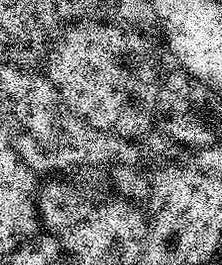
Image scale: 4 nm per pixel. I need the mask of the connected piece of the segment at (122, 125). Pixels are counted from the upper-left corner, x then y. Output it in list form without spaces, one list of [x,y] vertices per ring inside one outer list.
[[[83,25],[71,29],[67,36],[50,48],[45,60],[45,77],[57,89],[61,101],[81,121],[89,121],[93,129],[113,133],[122,139],[142,140],[144,135],[156,126],[155,106],[159,92],[160,72],[157,70],[156,56],[147,48],[142,34],[134,29],[110,25]]]

